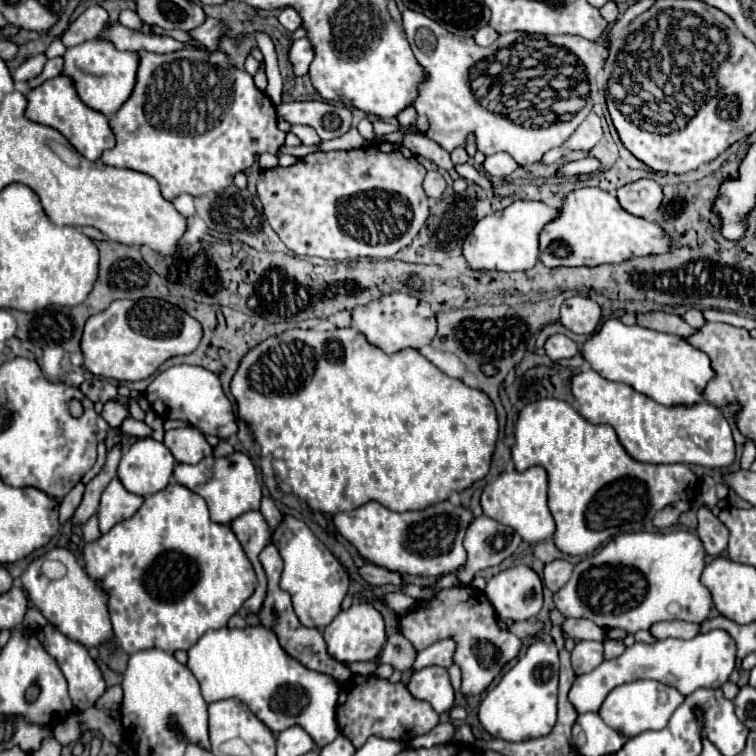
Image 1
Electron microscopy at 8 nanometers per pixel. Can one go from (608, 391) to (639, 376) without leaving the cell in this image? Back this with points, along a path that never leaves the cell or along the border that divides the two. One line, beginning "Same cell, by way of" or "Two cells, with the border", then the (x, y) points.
Two cells, with the border (592, 369), (601, 377), (609, 381), (626, 383), (633, 387), (635, 391), (643, 393), (643, 395), (647, 395), (647, 397), (651, 397), (654, 400)

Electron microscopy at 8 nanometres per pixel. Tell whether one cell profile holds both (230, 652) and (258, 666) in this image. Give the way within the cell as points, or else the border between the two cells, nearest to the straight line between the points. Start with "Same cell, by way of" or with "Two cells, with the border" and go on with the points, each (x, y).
Same cell, by way of (240, 667)

